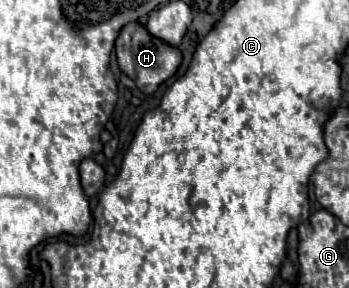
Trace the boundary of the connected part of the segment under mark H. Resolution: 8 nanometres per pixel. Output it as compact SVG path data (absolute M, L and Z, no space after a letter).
M140 22L126 24L120 32L114 48L116 48L116 58L118 58L120 70L126 76L130 76L132 80L136 80L136 86L146 94L152 94L162 82L172 78L176 74L180 62L182 62L180 48L174 48L174 46L166 44L164 40L158 40L156 36L150 36L146 26L140 24Z

